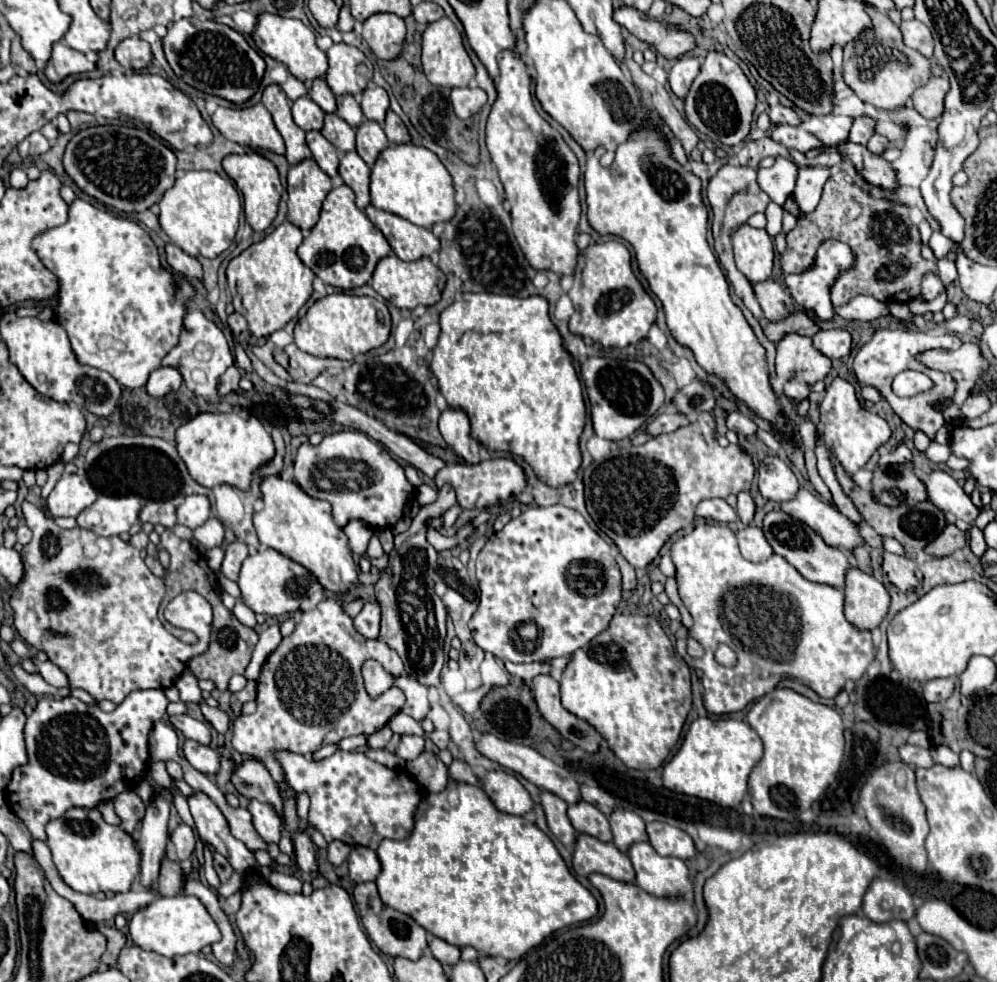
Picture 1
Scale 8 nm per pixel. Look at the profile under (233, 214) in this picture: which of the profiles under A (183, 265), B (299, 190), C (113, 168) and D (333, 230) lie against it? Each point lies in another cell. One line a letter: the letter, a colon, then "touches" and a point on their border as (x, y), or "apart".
A: touches (182, 249)
B: apart
C: touches (163, 195)
D: apart

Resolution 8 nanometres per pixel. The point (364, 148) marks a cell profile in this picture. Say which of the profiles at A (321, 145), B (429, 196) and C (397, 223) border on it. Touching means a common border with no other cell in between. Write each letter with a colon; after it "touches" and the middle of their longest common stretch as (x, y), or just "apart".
A: apart
B: touches (379, 154)
C: apart

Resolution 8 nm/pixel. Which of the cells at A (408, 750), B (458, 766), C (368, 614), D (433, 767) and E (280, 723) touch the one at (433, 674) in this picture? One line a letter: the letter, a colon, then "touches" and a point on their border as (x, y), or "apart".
A: apart
B: apart
C: touches (380, 617)
D: apart
E: touches (394, 650)

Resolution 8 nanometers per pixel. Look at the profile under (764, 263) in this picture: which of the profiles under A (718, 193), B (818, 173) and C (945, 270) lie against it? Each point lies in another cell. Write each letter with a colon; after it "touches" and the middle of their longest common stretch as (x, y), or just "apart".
A: touches (733, 256)
B: apart
C: apart

